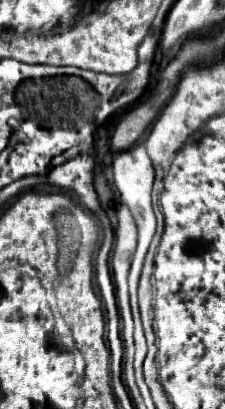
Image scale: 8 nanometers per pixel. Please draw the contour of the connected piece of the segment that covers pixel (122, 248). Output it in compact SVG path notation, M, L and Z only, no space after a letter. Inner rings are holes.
M121 206L117 210L117 230L115 230L115 248L113 248L113 278L119 286L119 290L127 290L127 272L131 268L131 256L135 254L135 244L137 244L137 228L135 228L135 218L131 212L127 212L127 206Z

